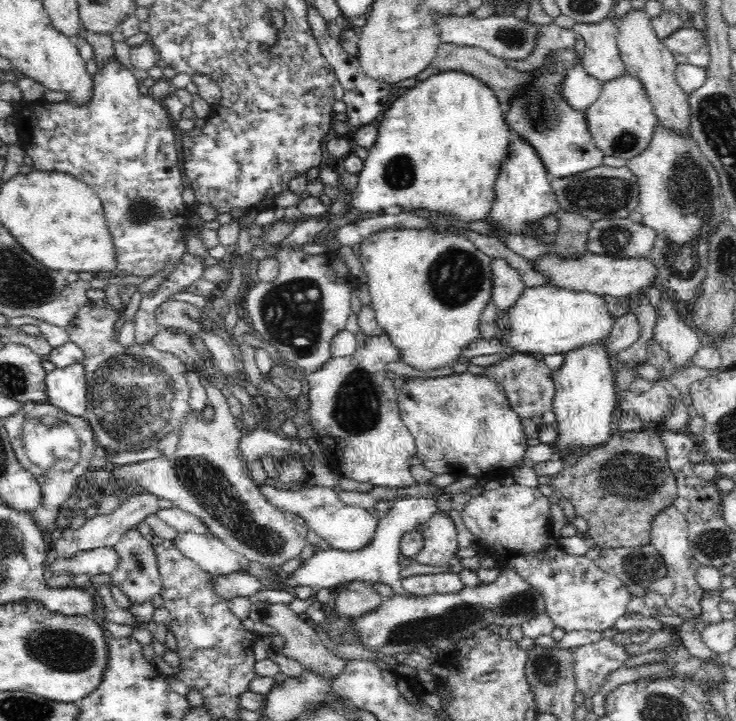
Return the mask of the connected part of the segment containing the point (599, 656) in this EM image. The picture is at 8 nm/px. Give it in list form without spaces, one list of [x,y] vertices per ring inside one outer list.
[[[604,637],[597,642],[570,647],[569,651],[573,656],[576,688],[585,698],[598,694],[608,680],[608,674],[624,667],[631,657],[623,644]]]

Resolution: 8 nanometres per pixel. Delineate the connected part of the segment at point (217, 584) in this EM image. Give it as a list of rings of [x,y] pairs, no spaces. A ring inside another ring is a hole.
[[[234,572],[227,576],[216,576],[211,579],[214,591],[222,598],[230,599],[236,596],[254,598],[257,591],[260,591],[262,583],[250,573]]]

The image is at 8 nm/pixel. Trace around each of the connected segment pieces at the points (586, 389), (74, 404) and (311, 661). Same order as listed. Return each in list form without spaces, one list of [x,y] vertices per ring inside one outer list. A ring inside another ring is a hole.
[[[607,340],[598,346],[580,346],[564,354],[564,364],[553,373],[555,397],[553,411],[558,438],[552,448],[557,460],[578,454],[584,448],[594,448],[606,443],[612,430],[612,412],[616,408],[615,375],[610,367]]]
[[[81,362],[48,371],[44,382],[46,401],[52,406],[72,416],[83,417],[87,413],[89,405],[87,375]]]
[[[253,599],[250,605],[249,618],[254,622],[262,620],[262,622],[265,622],[268,626],[274,628],[274,630],[278,630],[279,634],[285,638],[285,645],[283,648],[277,649],[277,651],[284,656],[297,660],[302,669],[309,670],[314,674],[319,674],[324,678],[326,678],[326,676],[337,677],[344,672],[347,660],[336,656],[336,654],[332,654],[328,648],[324,647],[324,644],[322,644],[322,641],[320,641],[316,633],[314,625],[304,616],[293,613],[292,610],[287,607],[287,604],[273,604]]]

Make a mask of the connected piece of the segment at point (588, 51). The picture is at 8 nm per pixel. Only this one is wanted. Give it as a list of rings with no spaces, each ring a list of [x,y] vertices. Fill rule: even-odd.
[[[613,17],[592,25],[577,23],[573,32],[584,39],[581,64],[592,78],[604,84],[627,73],[617,44],[618,22]]]

